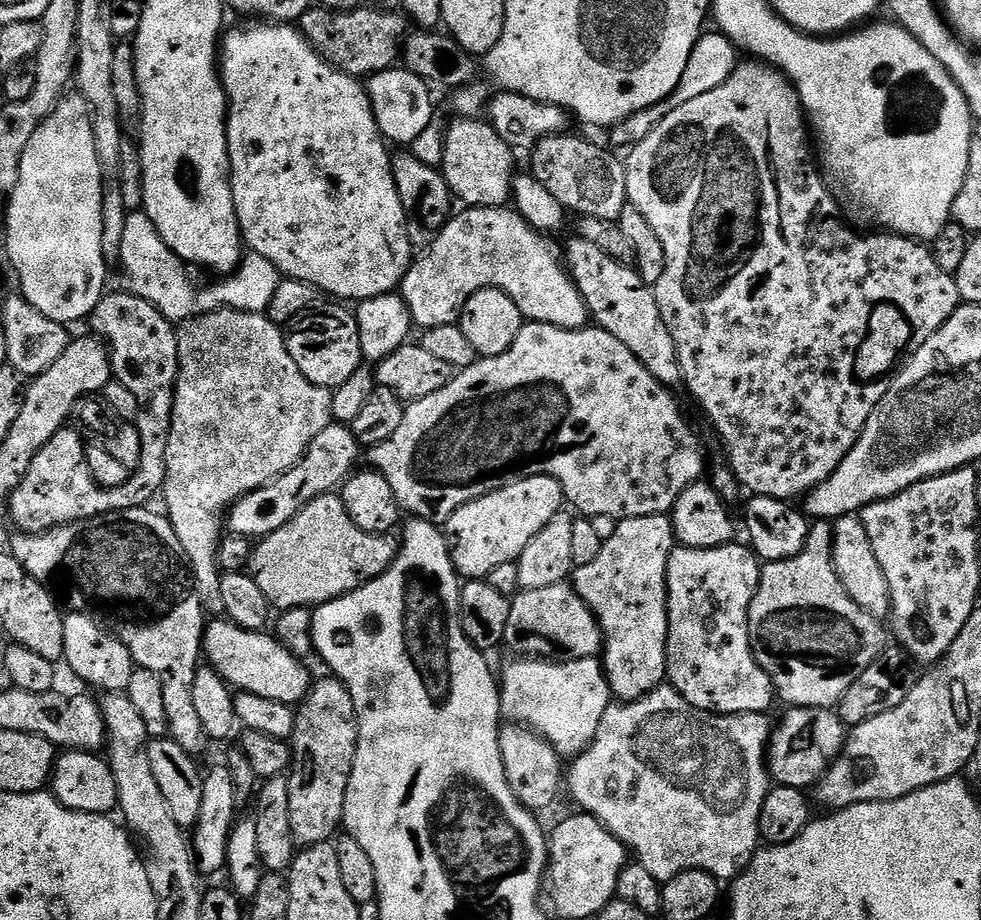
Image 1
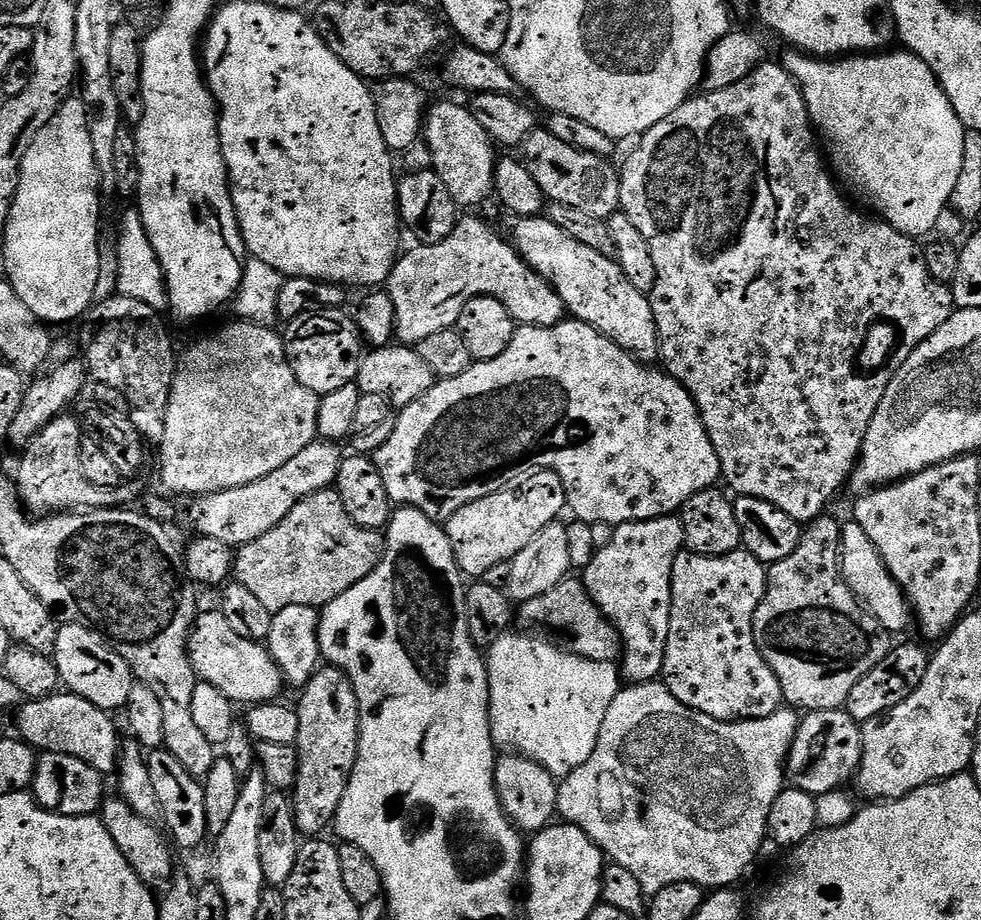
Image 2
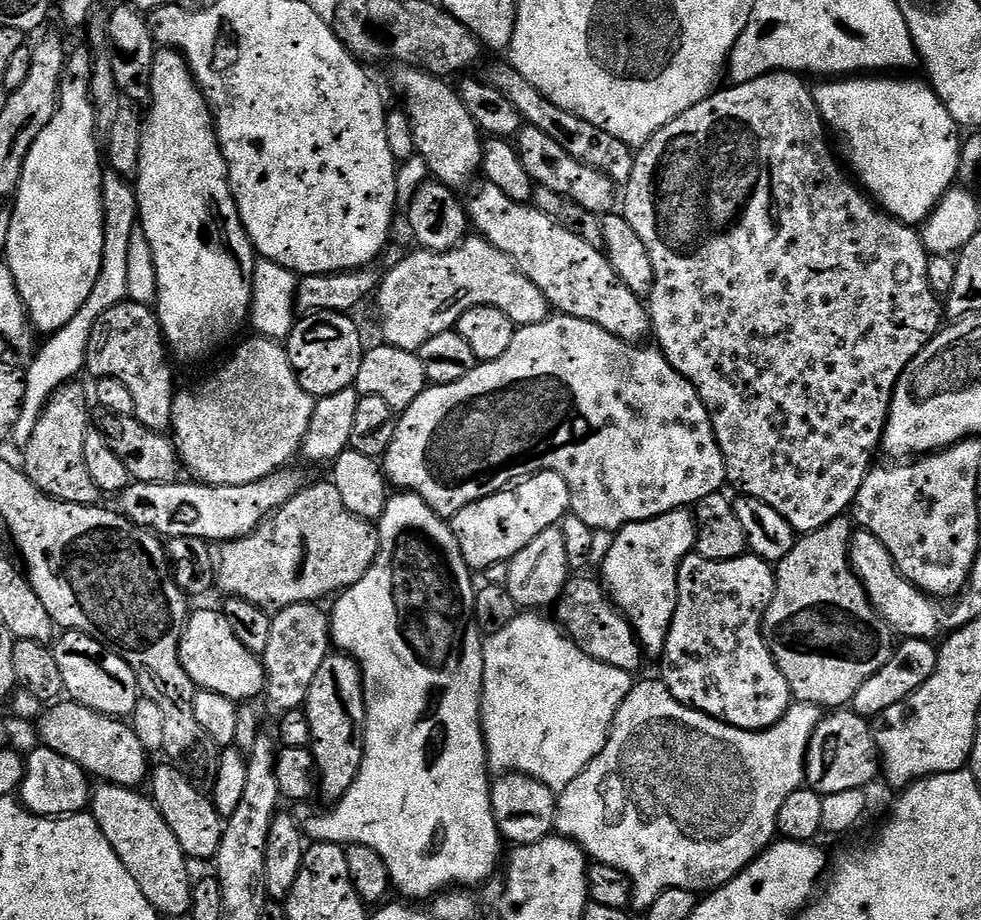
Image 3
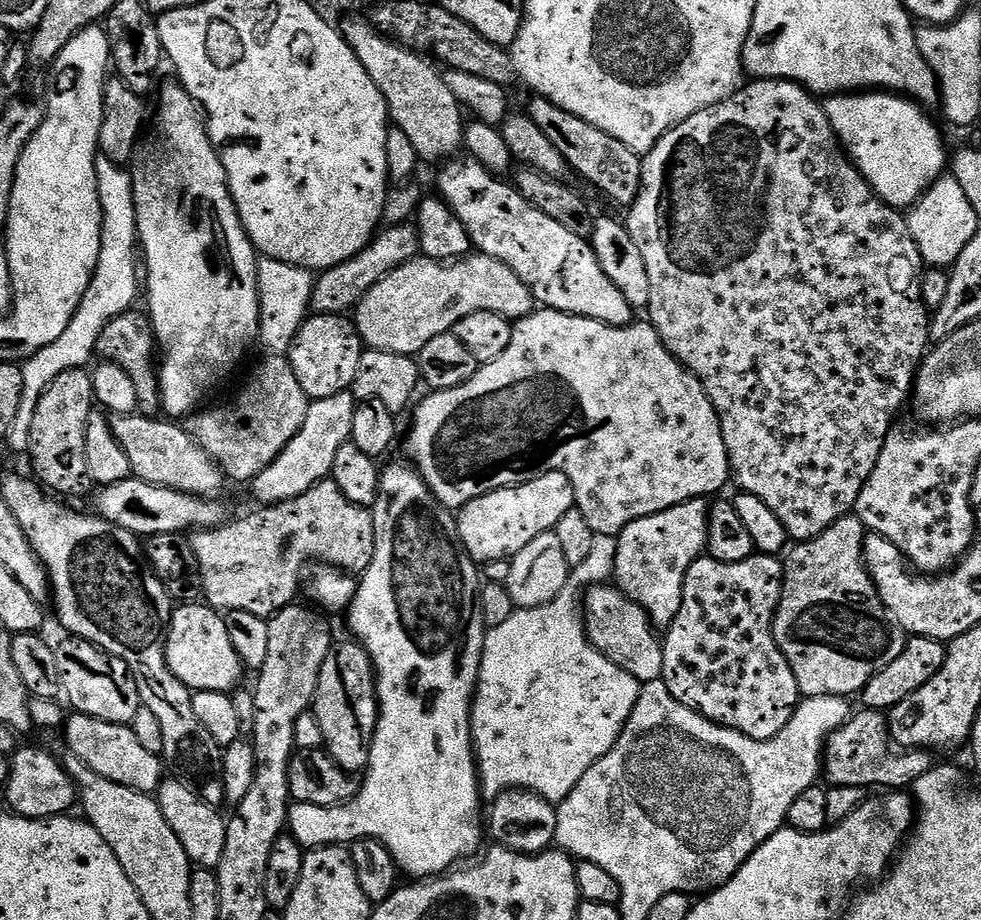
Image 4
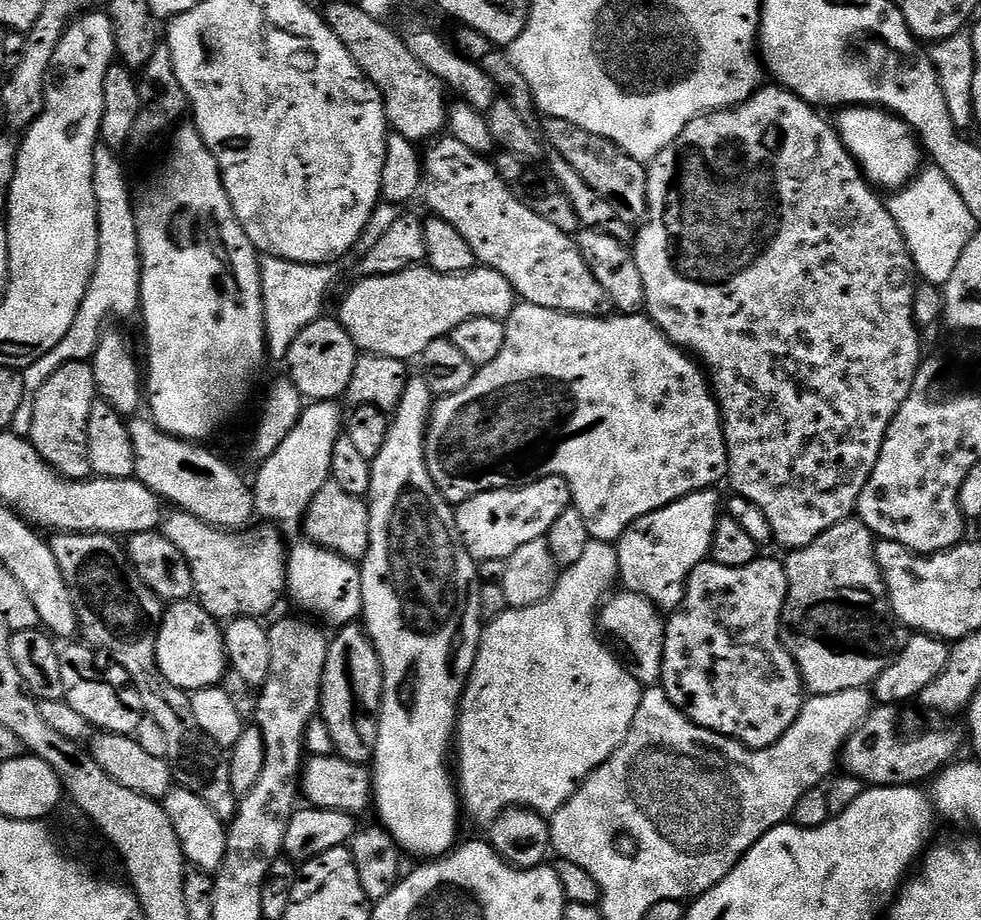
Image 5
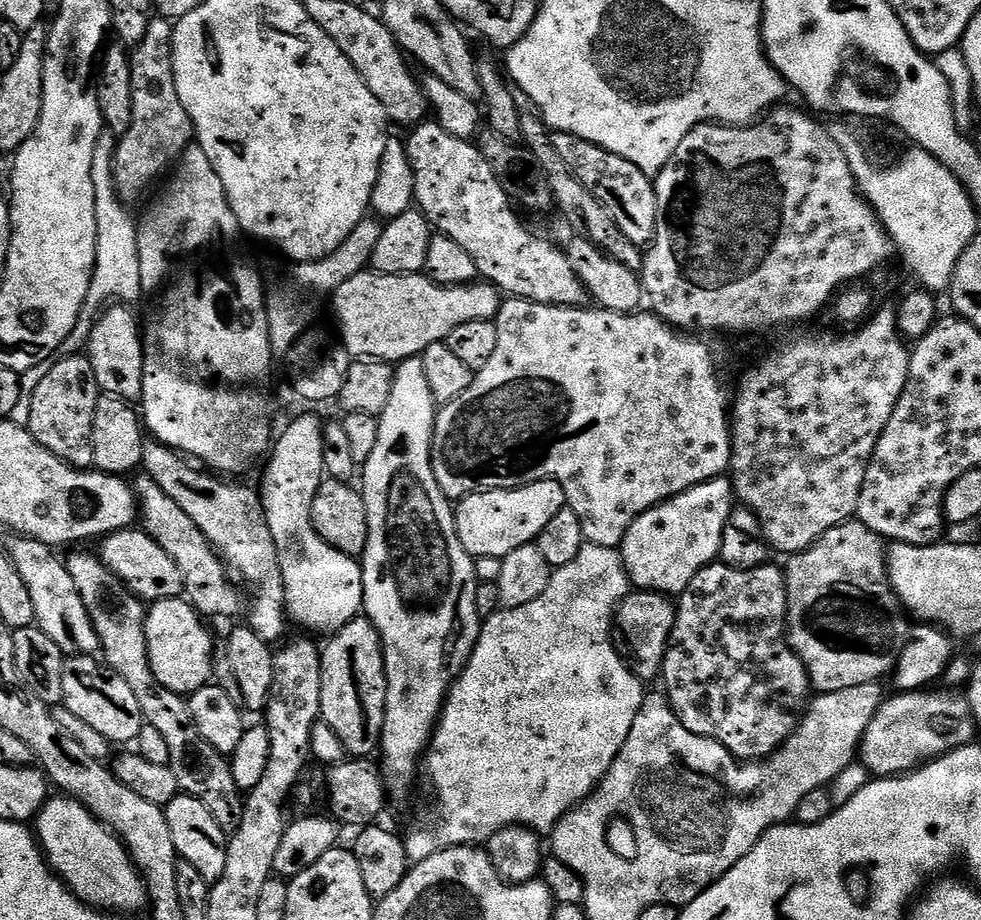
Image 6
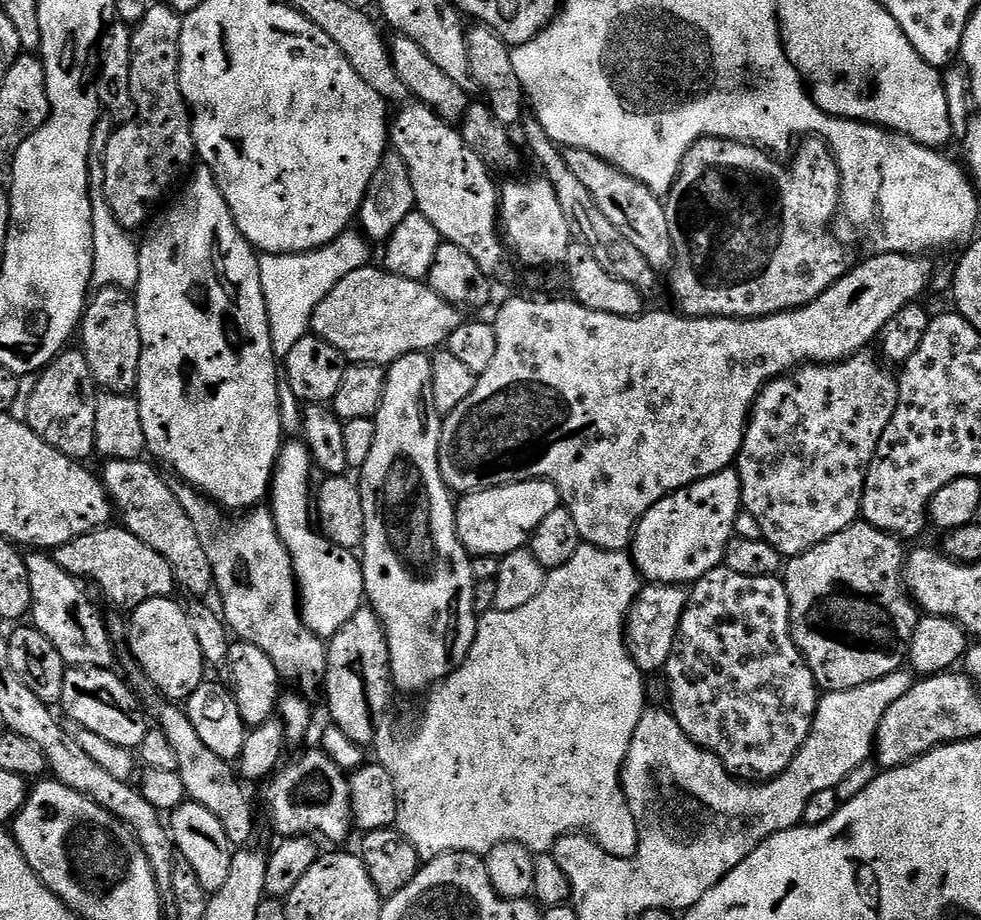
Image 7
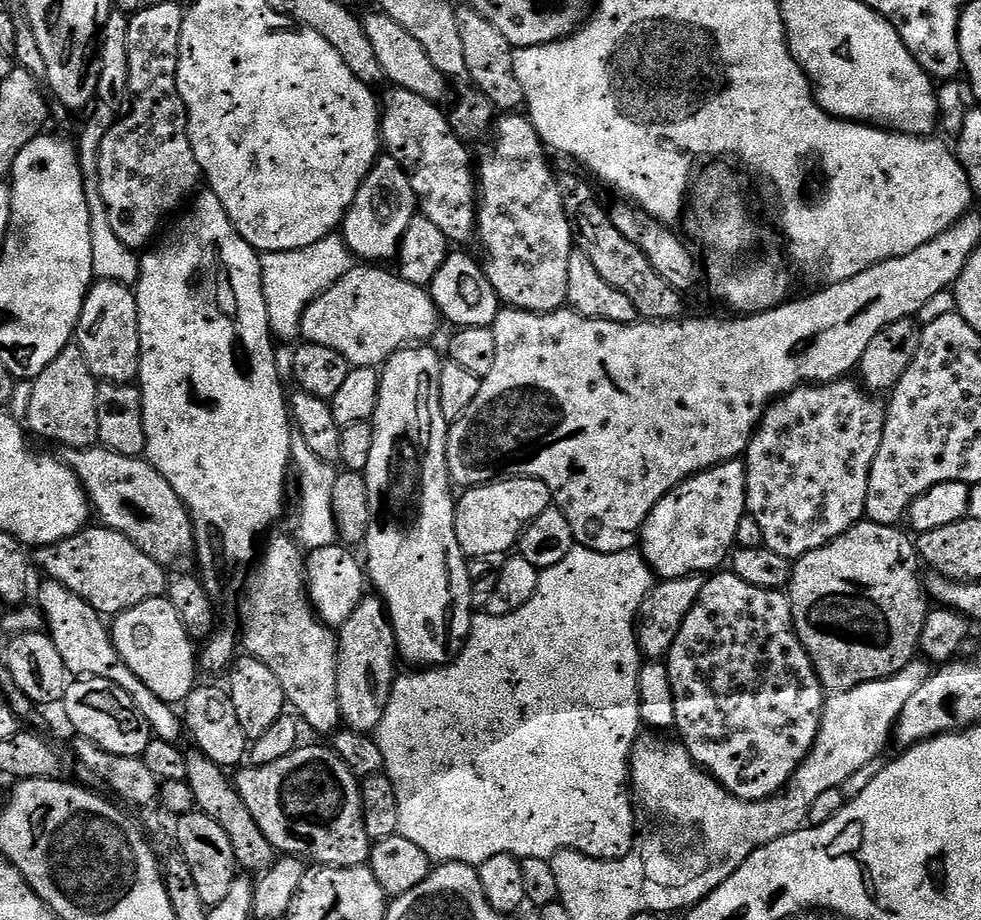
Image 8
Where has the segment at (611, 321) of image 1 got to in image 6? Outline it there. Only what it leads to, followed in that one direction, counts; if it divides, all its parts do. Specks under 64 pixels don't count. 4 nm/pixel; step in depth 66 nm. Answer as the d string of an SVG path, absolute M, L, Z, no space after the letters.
M432 118L415 125L409 132L412 133L406 136L406 147L414 170L415 203L419 211L424 213L424 217L439 235L454 238L454 242L458 242L458 246L462 246L462 250L466 250L466 254L474 258L477 273L487 283L495 284L501 293L509 297L533 300L539 304L579 308L589 303L588 289L574 270L567 251L551 244L546 237L531 232L520 221L519 214L512 209L512 200L508 197L509 189L497 178L490 162L486 162L486 158L472 140L446 134L446 130L442 130L442 126Z

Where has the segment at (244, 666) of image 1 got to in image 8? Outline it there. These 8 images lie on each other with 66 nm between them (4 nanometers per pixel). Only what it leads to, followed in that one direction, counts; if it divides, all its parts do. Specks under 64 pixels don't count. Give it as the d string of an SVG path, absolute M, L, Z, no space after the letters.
M147 600L134 606L111 621L110 631L120 663L130 666L130 670L134 670L134 674L138 674L138 678L146 682L146 686L150 686L150 690L154 690L162 702L173 706L183 705L198 684L198 648L170 600Z

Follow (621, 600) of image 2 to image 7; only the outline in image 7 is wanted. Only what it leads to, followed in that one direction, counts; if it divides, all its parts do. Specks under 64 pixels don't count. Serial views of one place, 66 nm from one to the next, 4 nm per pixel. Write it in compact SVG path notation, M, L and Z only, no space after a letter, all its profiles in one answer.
M725 470L705 480L694 482L688 488L679 488L662 498L641 518L630 545L630 555L637 572L645 581L653 584L687 585L701 580L710 570L721 567L726 554L726 546L736 531L736 519L742 511L740 499L742 486L735 470Z

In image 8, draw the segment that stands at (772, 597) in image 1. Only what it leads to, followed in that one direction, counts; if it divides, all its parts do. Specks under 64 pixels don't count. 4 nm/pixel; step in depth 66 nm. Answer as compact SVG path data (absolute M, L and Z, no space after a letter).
M867 518L861 520L859 524L855 524L850 530L846 530L846 534L842 534L837 540L832 540L818 550L810 550L810 554L800 557L792 564L792 579L788 581L786 589L786 595L792 606L792 624L796 628L797 638L802 642L809 658L812 659L812 665L825 693L835 694L854 690L854 686L862 686L866 682L885 680L896 676L898 670L902 670L911 660L917 659L922 638L922 626L926 626L926 618L930 611L930 597L922 576L920 580L920 568L922 569L922 561L916 551L916 541L903 527L875 524L873 520Z

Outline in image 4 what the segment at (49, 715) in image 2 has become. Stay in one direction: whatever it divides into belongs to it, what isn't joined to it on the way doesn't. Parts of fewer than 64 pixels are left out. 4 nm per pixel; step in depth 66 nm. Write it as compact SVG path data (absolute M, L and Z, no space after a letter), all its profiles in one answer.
M73 711L64 721L62 735L68 743L67 751L71 755L77 756L83 764L90 766L94 774L102 774L102 778L118 782L118 786L152 794L159 789L165 779L166 768L161 757L150 754L150 750L145 750L129 725L106 722Z

